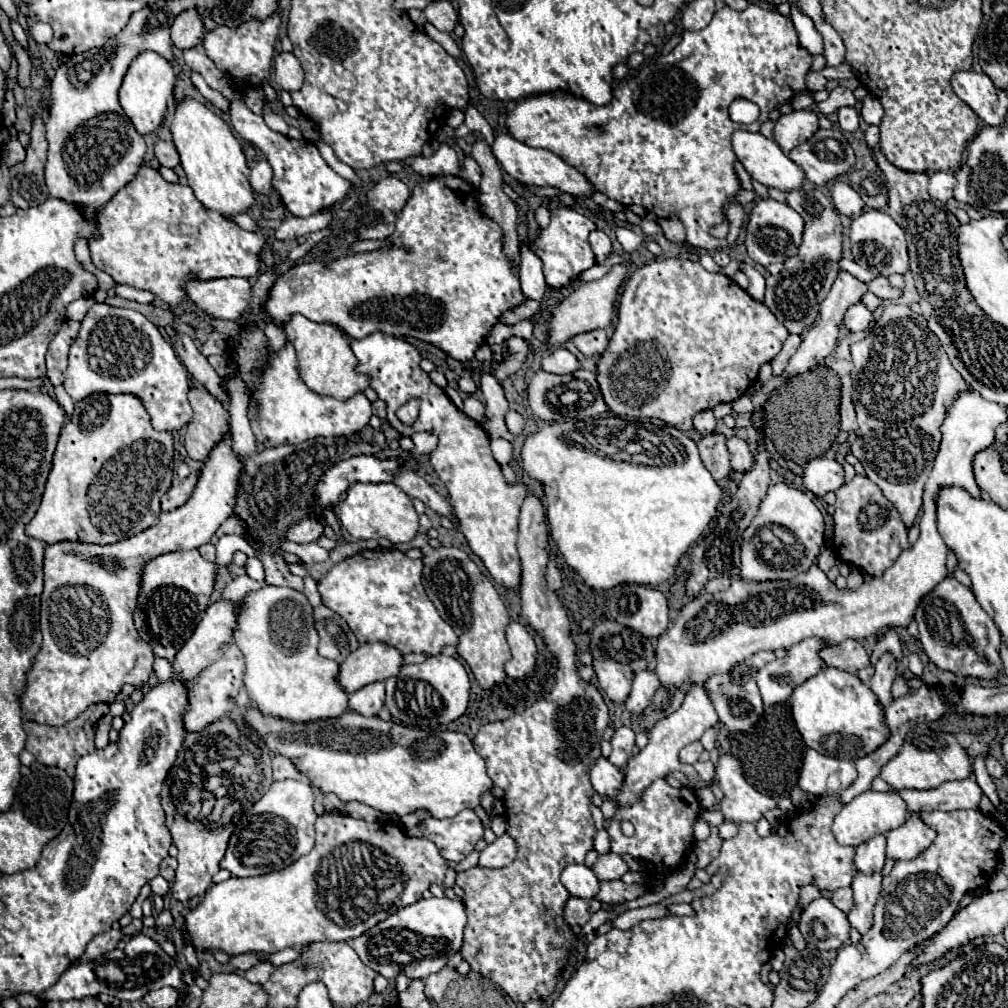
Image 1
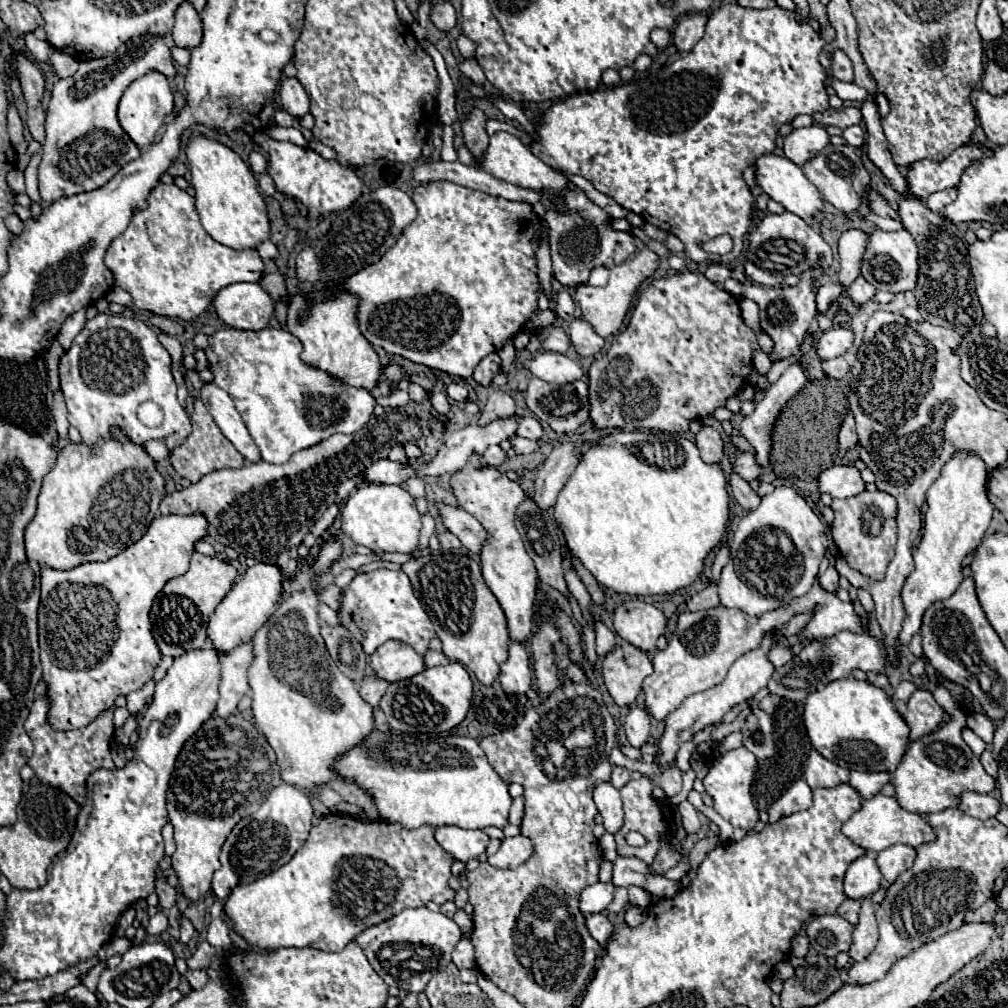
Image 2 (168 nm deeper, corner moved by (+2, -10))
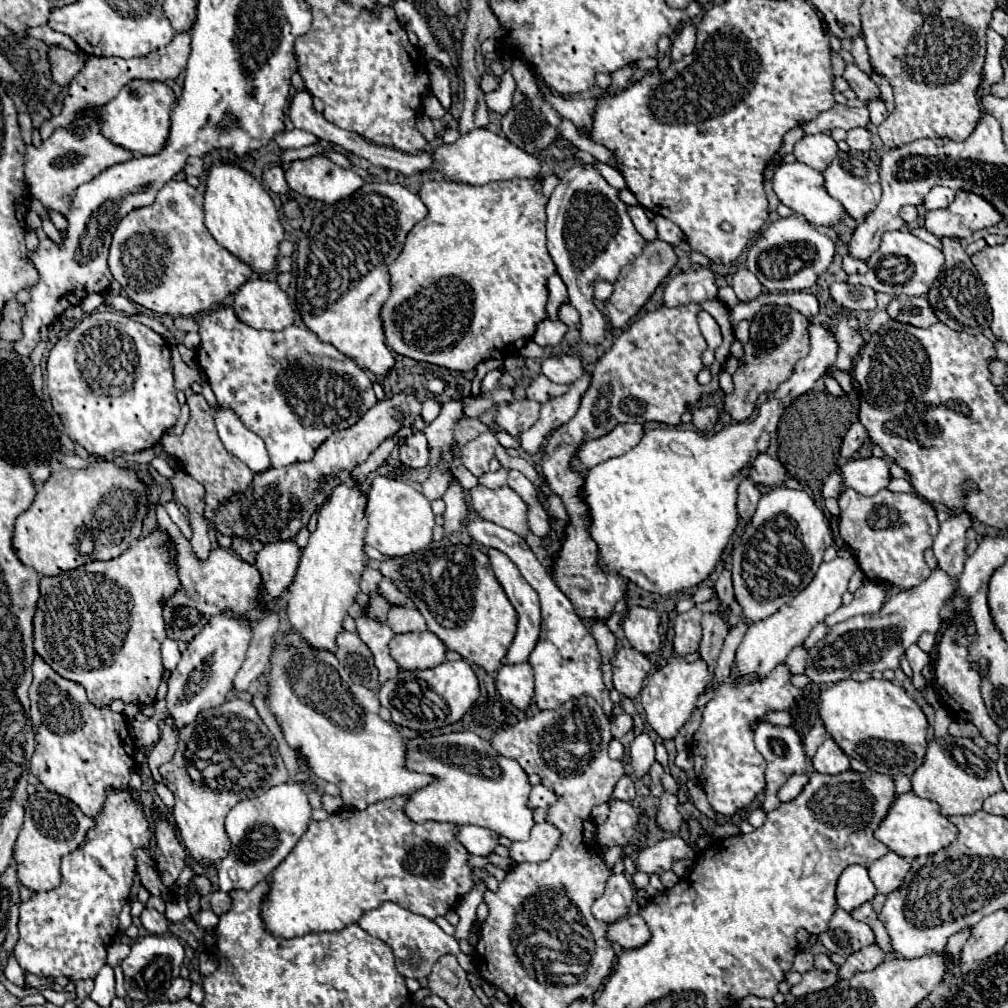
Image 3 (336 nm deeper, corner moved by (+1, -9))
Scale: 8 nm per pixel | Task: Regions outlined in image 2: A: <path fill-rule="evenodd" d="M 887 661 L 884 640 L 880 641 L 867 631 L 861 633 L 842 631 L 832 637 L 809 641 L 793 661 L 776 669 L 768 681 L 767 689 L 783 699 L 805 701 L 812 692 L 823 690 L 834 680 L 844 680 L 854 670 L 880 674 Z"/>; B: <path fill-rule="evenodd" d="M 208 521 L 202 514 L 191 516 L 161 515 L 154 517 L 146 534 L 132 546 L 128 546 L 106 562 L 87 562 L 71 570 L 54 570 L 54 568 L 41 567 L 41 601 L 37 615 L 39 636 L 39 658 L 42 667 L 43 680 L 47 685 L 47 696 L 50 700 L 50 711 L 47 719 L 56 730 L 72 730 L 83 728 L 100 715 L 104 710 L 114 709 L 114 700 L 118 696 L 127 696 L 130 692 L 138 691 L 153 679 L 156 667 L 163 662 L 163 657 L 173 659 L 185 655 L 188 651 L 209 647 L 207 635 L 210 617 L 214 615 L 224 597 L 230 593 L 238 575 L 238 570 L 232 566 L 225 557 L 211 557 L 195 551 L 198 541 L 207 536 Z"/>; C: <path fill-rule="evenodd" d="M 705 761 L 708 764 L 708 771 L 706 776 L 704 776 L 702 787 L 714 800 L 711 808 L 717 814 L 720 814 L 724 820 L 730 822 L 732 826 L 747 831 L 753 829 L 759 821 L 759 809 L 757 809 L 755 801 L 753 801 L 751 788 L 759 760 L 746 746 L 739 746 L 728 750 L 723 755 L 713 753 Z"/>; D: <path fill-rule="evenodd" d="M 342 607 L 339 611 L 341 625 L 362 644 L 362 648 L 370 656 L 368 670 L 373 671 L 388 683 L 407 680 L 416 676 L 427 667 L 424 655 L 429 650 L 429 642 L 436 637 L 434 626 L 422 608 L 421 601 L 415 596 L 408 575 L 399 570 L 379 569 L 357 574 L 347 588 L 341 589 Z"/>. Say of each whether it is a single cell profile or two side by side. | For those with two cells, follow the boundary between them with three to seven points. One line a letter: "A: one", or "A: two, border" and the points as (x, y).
A: one
B: two, border (194, 550), (186, 570), (166, 582), (150, 608), (151, 632), (154, 643), (163, 656)
C: one
D: two, border (423, 655), (399, 639), (388, 639), (370, 656)

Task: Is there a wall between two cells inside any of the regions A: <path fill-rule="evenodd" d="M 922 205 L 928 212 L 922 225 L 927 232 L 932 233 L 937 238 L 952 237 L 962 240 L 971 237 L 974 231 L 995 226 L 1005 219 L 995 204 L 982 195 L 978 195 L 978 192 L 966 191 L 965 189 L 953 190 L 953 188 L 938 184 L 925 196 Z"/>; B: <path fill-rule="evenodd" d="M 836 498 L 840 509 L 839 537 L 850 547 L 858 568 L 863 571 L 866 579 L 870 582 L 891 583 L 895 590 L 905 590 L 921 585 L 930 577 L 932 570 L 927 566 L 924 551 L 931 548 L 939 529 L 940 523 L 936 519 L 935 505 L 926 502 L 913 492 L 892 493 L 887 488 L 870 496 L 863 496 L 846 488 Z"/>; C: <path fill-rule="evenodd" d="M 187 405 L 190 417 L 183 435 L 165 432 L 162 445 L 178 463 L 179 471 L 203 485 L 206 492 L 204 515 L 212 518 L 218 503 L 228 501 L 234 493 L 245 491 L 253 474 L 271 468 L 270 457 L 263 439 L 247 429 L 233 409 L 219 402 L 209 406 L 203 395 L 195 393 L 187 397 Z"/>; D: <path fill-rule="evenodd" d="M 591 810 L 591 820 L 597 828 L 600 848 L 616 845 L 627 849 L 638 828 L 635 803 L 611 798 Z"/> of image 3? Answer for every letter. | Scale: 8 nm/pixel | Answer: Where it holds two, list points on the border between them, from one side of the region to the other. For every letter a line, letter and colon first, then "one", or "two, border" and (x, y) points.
A: two, border (956, 190), (953, 200), (946, 206), (927, 211)
B: one
C: two, border (212, 406), (212, 419), (222, 444), (254, 473)
D: two, border (609, 801), (606, 819), (597, 826)

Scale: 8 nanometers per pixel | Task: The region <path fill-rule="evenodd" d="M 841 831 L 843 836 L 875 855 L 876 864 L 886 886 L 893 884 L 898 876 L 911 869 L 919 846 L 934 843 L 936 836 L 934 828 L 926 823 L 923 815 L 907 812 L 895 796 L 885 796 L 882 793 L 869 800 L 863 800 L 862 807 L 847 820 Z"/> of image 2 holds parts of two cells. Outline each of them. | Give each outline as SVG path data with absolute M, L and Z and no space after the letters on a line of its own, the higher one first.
M879 793L869 800L863 800L862 807L842 826L843 836L875 854L895 844L906 844L918 849L920 845L934 843L936 832L926 823L923 815L904 810L895 796Z
M895 844L895 846L889 846L874 855L878 869L882 873L884 884L888 886L893 884L898 876L906 872L906 870L912 868L917 849L906 844Z

